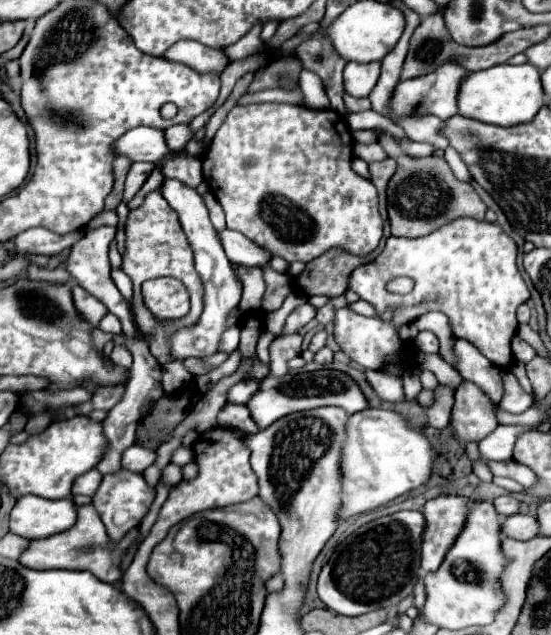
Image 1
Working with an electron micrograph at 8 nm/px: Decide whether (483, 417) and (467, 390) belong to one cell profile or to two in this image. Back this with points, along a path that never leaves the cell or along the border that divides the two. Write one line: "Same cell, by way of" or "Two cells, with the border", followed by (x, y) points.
Same cell, by way of (472, 405)

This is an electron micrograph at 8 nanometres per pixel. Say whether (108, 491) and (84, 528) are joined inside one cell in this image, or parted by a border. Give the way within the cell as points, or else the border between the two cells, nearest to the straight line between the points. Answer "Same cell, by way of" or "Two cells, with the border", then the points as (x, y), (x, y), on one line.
Two cells, with the border (92, 504), (95, 506), (99, 517), (103, 520), (108, 536), (113, 541), (120, 541), (131, 529), (138, 528)

